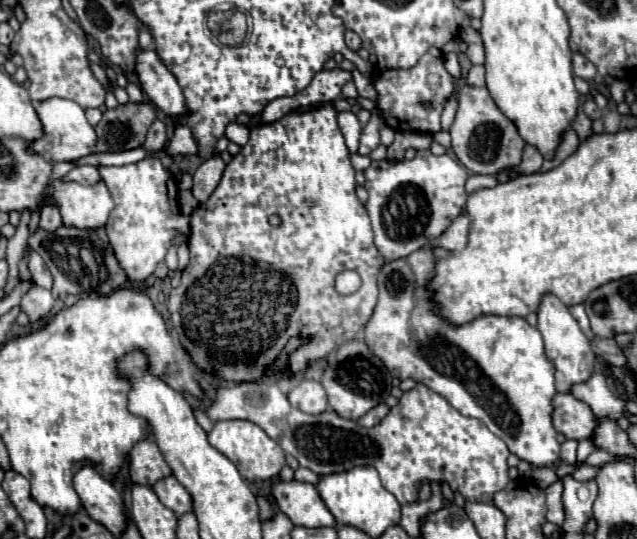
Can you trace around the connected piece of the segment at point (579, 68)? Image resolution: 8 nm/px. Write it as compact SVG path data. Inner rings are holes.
M575 53L573 55L573 73L577 77L581 77L581 79L591 81L595 77L595 73L597 73L597 67L587 57L583 57L581 53Z

